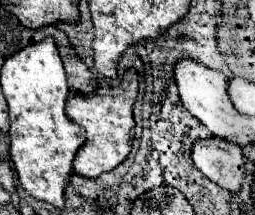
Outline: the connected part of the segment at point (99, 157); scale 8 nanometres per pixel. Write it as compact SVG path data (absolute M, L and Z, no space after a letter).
M126 70L122 84L116 88L104 88L94 94L72 94L66 102L66 114L72 122L86 130L86 142L74 158L74 172L86 178L98 178L102 172L114 170L126 160L132 148L134 116L132 108L138 96L138 72Z

